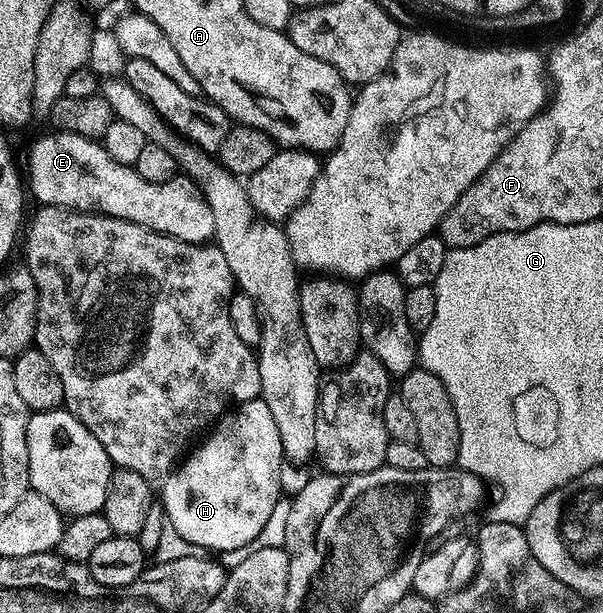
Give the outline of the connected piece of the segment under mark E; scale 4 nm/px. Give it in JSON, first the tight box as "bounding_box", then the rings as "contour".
{"bounding_box":[26,133,215,244],"contour":[[[51,133],[45,138],[38,139],[28,150],[26,186],[31,197],[33,194],[40,206],[59,206],[62,210],[78,210],[121,218],[127,222],[142,224],[154,232],[162,232],[183,242],[204,244],[215,235],[214,212],[210,210],[210,204],[204,198],[203,189],[193,179],[177,176],[162,184],[150,184],[150,180],[142,180],[142,176],[138,176],[133,167],[112,160],[99,141],[83,138],[77,134]]]}

